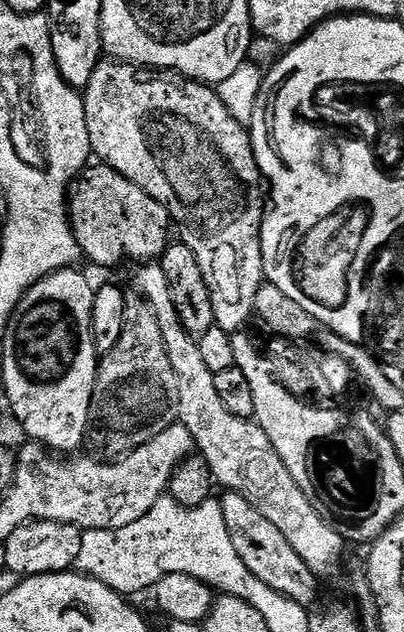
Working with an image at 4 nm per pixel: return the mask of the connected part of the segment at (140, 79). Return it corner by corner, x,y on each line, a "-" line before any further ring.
103,60
99,62
96,72
92,72
92,80
84,87
84,101
86,103
86,119
88,120
88,136
90,137
90,149
93,157
99,163
112,167
120,172
128,180
132,180
140,188
144,188
153,198
166,205
170,211
171,219
175,223
182,222
184,229
190,233
189,241
194,248
194,254
198,257
198,263
202,271
209,279
210,289
220,299
214,304
214,320
217,325
223,326
225,330
238,332
237,330
256,314
258,305
258,294
264,285
266,273
266,260
262,257
262,219
268,209
268,194
264,189
262,170
258,167
258,161
254,155
254,145
250,142
250,131
239,119
231,114
224,104
221,95
213,85
199,80
178,80
173,82
173,77
158,76
153,78
151,71
146,68
139,68
128,62
117,60

